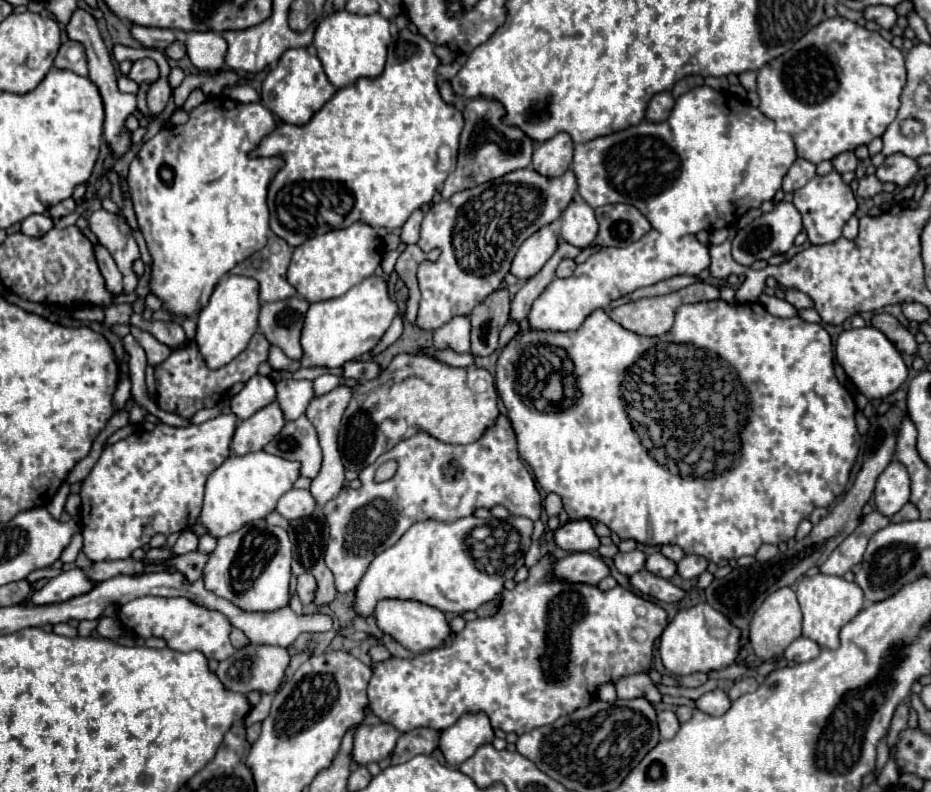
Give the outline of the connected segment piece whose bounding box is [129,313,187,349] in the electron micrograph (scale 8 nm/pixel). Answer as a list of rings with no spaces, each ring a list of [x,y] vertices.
[[[133,313],[131,319],[129,319],[131,326],[139,327],[139,329],[145,329],[145,331],[151,331],[155,335],[157,341],[161,341],[163,345],[171,347],[171,349],[179,349],[187,337],[185,337],[185,331],[179,323],[163,323],[163,321],[143,321],[141,315]]]

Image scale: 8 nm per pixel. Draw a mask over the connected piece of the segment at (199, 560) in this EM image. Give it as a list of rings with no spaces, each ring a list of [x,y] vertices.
[[[193,551],[193,553],[185,553],[185,555],[177,555],[171,563],[189,579],[189,581],[197,581],[205,563],[209,561],[209,553],[201,553],[201,551]]]

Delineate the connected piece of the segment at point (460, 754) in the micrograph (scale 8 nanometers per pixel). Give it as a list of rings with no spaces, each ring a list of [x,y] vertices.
[[[473,713],[463,715],[455,725],[441,731],[439,749],[449,765],[461,765],[469,757],[473,757],[481,745],[487,745],[491,741],[493,729],[487,721],[487,715]]]

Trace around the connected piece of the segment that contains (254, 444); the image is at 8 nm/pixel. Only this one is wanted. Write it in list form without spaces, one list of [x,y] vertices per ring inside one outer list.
[[[273,401],[271,405],[263,407],[253,417],[249,417],[247,421],[237,423],[231,441],[231,453],[243,457],[247,453],[261,451],[283,429],[283,425],[285,425],[283,413],[277,401]]]

